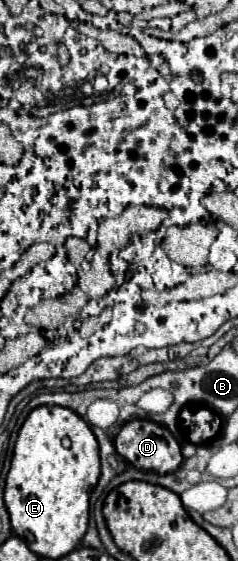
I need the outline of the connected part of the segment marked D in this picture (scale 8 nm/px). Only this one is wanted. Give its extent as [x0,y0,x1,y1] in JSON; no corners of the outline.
[115,418,183,474]

